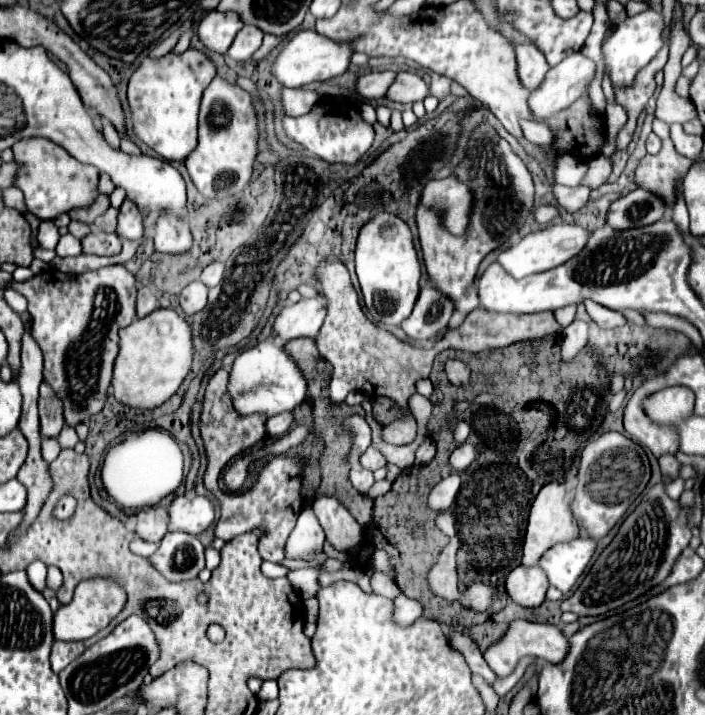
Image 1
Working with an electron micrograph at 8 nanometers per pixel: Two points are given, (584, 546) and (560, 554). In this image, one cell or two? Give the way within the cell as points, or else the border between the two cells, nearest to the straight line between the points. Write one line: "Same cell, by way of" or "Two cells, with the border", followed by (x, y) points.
Same cell, by way of (572, 553)

